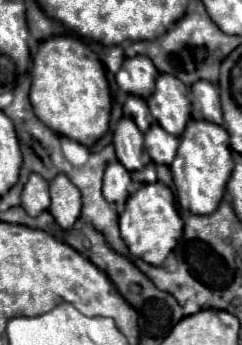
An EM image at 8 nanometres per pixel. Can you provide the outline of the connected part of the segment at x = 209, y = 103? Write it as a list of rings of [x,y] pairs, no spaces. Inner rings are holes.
[[[198,80],[192,84],[192,108],[202,114],[204,120],[222,124],[222,108],[220,108],[220,96],[212,82]]]

